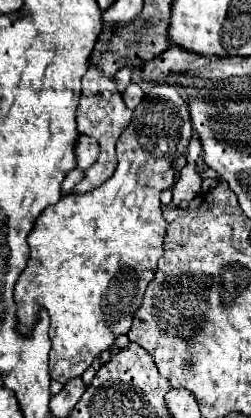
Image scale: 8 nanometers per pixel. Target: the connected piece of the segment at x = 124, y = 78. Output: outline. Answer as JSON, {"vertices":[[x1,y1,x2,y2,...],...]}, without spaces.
{"vertices":[[125,66,125,68,121,68,121,72,117,72,115,74,115,80,117,80,117,90,123,94,125,92,125,84,129,84,131,82,131,75,134,70,132,66]]}

